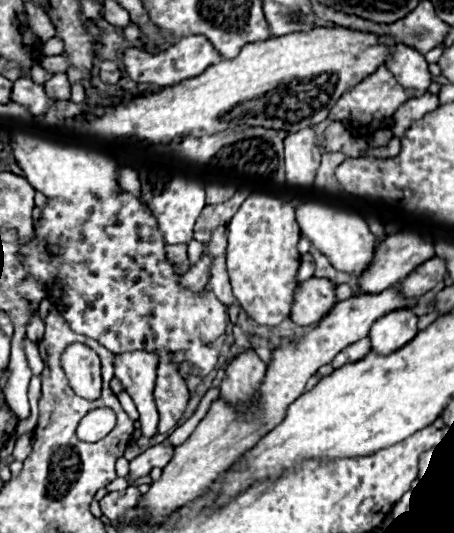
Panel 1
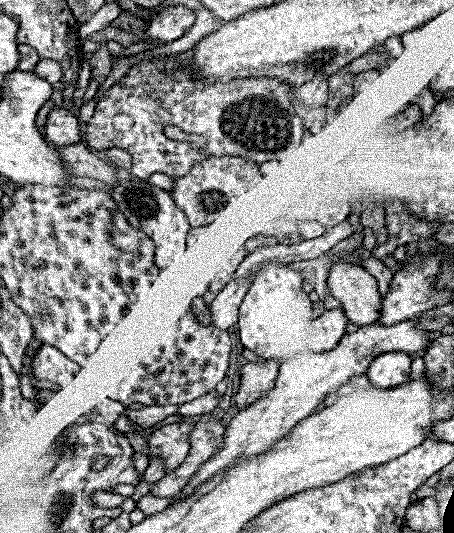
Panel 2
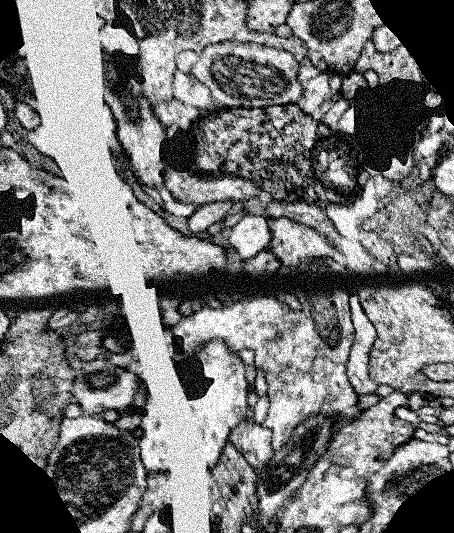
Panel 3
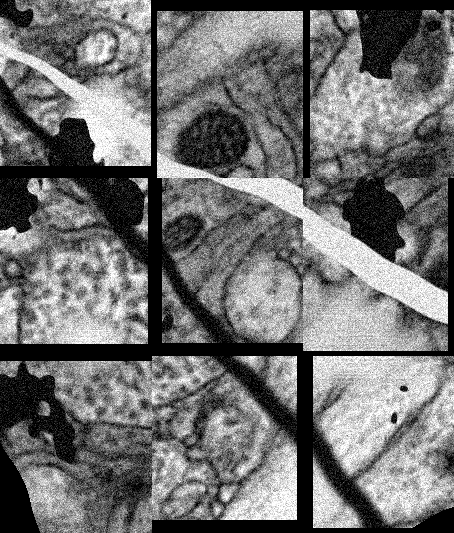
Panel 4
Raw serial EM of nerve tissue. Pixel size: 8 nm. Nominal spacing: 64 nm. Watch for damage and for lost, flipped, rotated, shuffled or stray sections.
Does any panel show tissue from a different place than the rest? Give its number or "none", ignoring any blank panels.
3

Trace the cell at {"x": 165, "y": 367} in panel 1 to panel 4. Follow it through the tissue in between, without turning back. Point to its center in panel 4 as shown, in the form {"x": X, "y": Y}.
{"x": 226, "y": 438}

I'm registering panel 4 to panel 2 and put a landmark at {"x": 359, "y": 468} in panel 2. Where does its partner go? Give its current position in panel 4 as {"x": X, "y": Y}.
{"x": 398, "y": 431}

